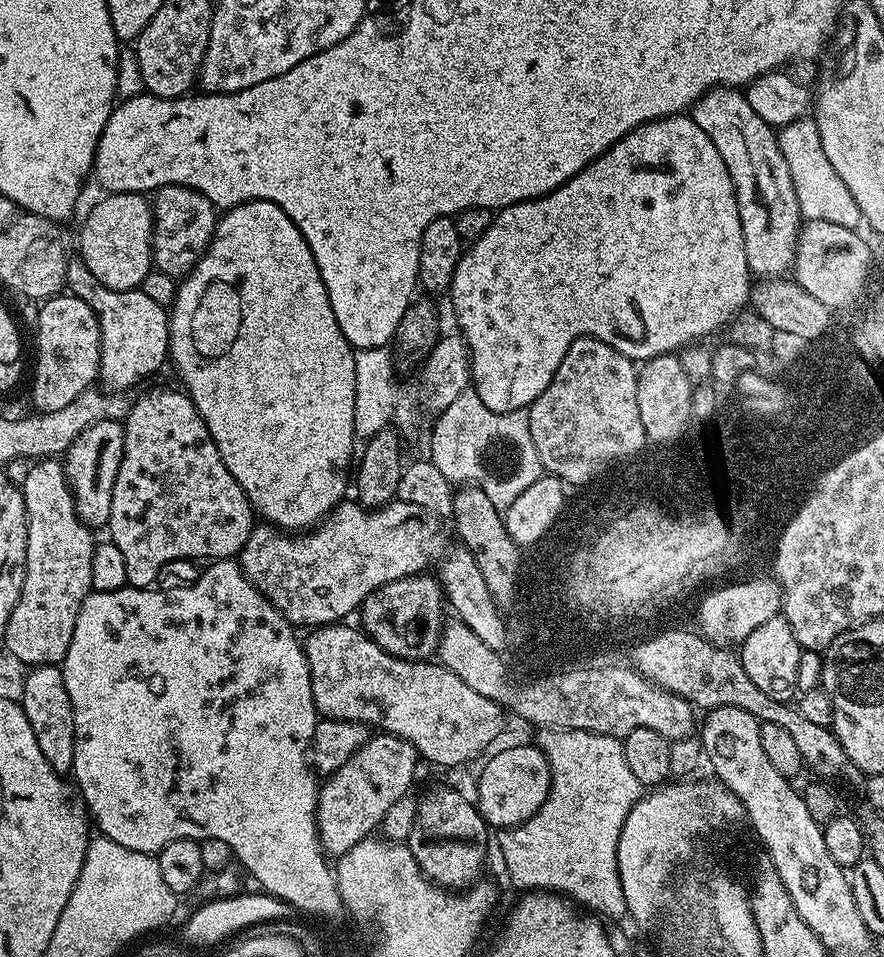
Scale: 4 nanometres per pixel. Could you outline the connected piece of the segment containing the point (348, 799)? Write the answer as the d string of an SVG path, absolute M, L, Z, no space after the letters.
M369 735L357 752L350 754L338 771L320 784L320 797L316 807L316 825L320 846L329 857L346 854L358 842L369 839L381 827L384 815L398 798L410 792L416 776L416 747L397 736Z

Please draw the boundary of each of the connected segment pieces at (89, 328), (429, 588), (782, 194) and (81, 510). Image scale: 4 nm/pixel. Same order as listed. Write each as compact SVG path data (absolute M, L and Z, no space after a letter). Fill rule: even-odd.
M83 295L48 297L36 316L36 369L32 372L32 404L36 412L62 410L78 394L97 383L100 375L99 318Z
M432 574L403 576L386 586L378 586L358 609L359 627L382 650L403 660L424 662L437 651L444 635L446 597L439 579ZM430 655L430 656L428 656Z
M712 88L701 100L696 101L690 109L692 121L714 142L718 154L722 154L722 162L726 162L726 170L730 170L730 178L734 182L734 194L738 202L738 218L742 222L742 238L746 246L746 262L753 277L780 278L784 272L796 263L796 239L800 233L802 217L798 206L798 194L794 194L794 182L790 178L790 170L786 167L786 158L782 158L782 150L777 129L772 128L750 107L747 95L740 88Z
M118 420L94 422L63 453L62 463L76 500L76 512L80 521L93 530L103 529L110 518L110 498L114 498L114 478L118 478L118 466L122 466L124 453L124 426Z

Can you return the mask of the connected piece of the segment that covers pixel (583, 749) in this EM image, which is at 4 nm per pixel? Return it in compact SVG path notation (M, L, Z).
M545 728L537 733L534 740L548 759L552 785L541 808L530 819L499 833L504 868L520 890L555 892L601 917L623 917L628 907L618 874L618 838L622 834L626 814L630 814L642 795L642 785L626 763L624 745L615 736L572 728Z

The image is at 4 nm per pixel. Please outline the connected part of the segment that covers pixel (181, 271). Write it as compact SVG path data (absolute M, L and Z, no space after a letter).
M168 184L156 189L150 200L152 206L152 262L157 272L165 272L177 278L183 278L192 271L192 267L202 259L208 250L208 243L216 233L218 210L196 188L187 188L177 184Z

